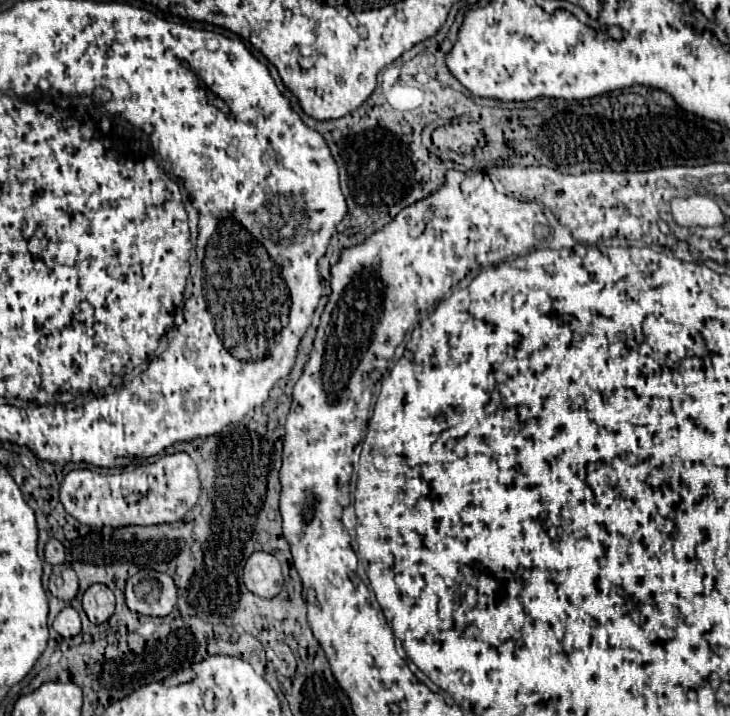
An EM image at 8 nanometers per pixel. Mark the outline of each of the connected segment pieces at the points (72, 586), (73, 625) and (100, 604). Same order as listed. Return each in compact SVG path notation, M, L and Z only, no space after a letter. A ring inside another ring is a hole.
M65 565L55 567L53 575L51 575L51 581L49 581L49 591L57 599L69 603L77 595L77 591L79 591L79 583L77 583L75 571L65 567Z
M67 605L67 607L61 609L61 613L55 617L53 629L55 629L61 637L65 637L65 639L79 635L79 633L81 633L81 619L79 619L79 613L77 613L71 605Z
M91 585L83 595L83 609L91 623L105 623L115 611L115 595L107 585Z

